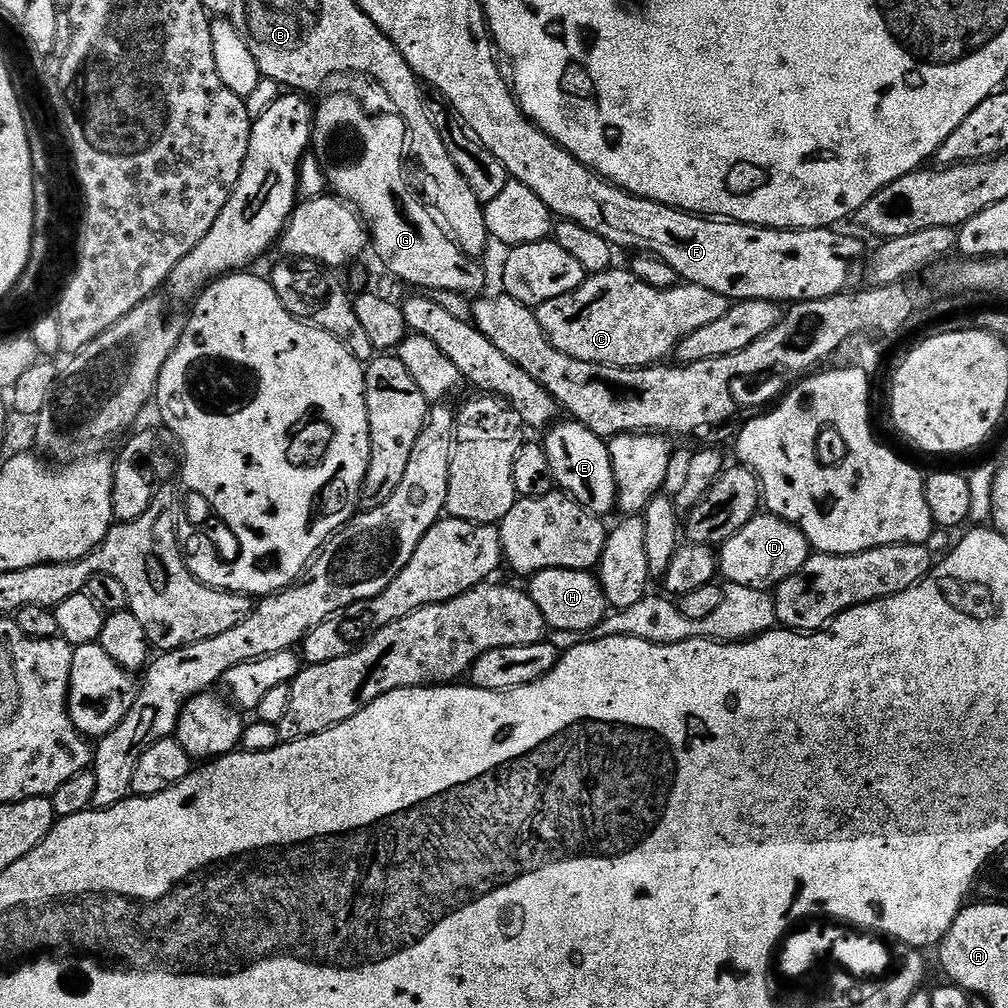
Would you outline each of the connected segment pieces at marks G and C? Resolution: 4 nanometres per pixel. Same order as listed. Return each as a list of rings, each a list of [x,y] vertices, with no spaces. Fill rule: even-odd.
[[[328,96],[320,105],[315,105],[311,151],[316,151],[317,158],[325,164],[324,176],[333,188],[329,189],[359,212],[370,233],[371,247],[376,247],[376,256],[388,267],[389,274],[413,284],[416,287],[413,289],[427,290],[429,293],[436,290],[483,293],[484,272],[476,265],[479,263],[460,251],[419,195],[408,196],[408,184],[404,181],[407,139],[408,131],[400,116],[368,116],[367,110],[352,96]]]
[[[619,266],[613,267],[607,272],[597,272],[589,275],[584,281],[584,285],[577,292],[566,294],[562,298],[550,298],[550,302],[535,305],[534,311],[538,318],[538,326],[542,326],[542,330],[546,334],[546,338],[558,350],[562,350],[562,354],[566,354],[570,358],[578,358],[582,362],[594,362],[595,364],[609,364],[611,368],[647,368],[649,366],[659,365],[661,362],[667,361],[669,357],[675,353],[676,346],[682,342],[682,338],[686,338],[690,334],[694,334],[694,330],[702,330],[702,326],[710,326],[710,322],[718,322],[718,318],[722,318],[728,313],[730,301],[722,294],[714,294],[714,290],[706,290],[706,286],[698,286],[681,282],[674,288],[666,290],[658,290],[654,286],[646,286],[646,282],[642,282],[631,272],[624,272]]]

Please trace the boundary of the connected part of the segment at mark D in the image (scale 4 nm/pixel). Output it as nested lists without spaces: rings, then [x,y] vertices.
[[[757,514],[750,522],[746,522],[746,526],[742,526],[742,530],[738,530],[738,534],[734,534],[729,540],[719,545],[718,572],[721,577],[725,576],[723,579],[727,583],[750,586],[750,590],[767,592],[777,588],[786,578],[790,578],[790,574],[802,570],[809,555],[810,545],[806,534],[802,534],[796,525],[771,514]]]

